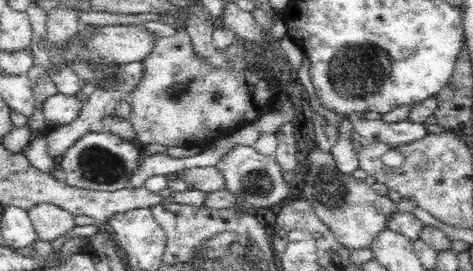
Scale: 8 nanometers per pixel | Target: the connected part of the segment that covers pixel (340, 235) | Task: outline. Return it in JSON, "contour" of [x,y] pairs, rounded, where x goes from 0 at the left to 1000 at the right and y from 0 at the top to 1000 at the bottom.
{"contour":[[[662,550],[649,572],[649,653],[634,727],[649,738],[666,786],[691,827],[708,882],[721,908],[746,926],[782,911],[789,878],[812,845],[818,845],[818,812],[844,782],[820,723],[797,720],[784,683],[763,661],[751,661],[744,642],[732,646],[712,620],[708,576],[702,561]]]}

